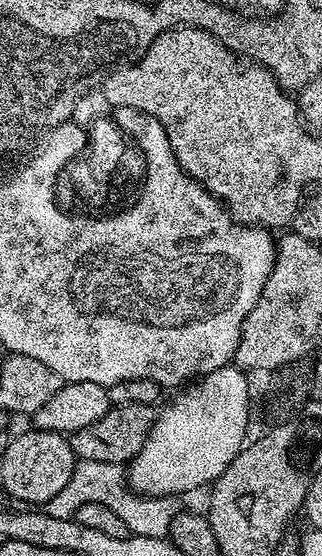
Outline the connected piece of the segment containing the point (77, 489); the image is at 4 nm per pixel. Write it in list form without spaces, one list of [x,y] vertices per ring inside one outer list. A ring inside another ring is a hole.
[[[78,459],[68,485],[56,497],[51,498],[43,506],[43,510],[51,518],[72,520],[82,506],[92,503],[105,504],[125,521],[125,526],[129,526],[131,535],[164,538],[170,533],[171,523],[181,511],[178,502],[175,496],[145,496],[135,492],[128,484],[128,473],[122,464]]]

